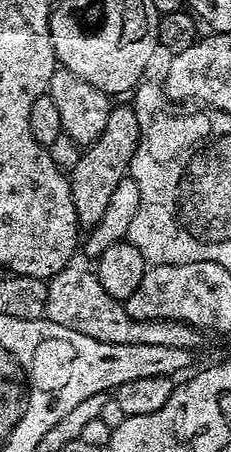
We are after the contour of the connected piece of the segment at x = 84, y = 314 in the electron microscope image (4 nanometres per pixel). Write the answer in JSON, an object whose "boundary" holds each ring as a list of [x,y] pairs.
{"boundary":[[[78,264],[65,267],[47,282],[48,302],[45,317],[53,324],[61,324],[61,328],[73,328],[73,332],[81,332],[81,336],[93,336],[93,340],[105,340],[105,344],[165,344],[165,348],[185,348],[195,352],[205,338],[204,331],[188,322],[158,322],[157,320],[137,320],[129,316],[126,305],[118,302],[105,288],[101,288],[101,280],[94,269],[82,270]]]}

